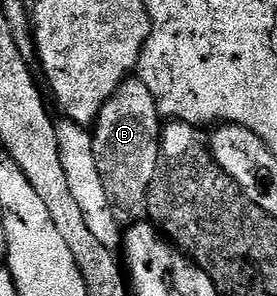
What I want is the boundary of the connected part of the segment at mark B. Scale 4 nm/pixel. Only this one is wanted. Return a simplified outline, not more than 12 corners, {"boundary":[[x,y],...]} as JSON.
{"boundary":[[131,76],[92,131],[103,188],[146,217],[163,119]]}

